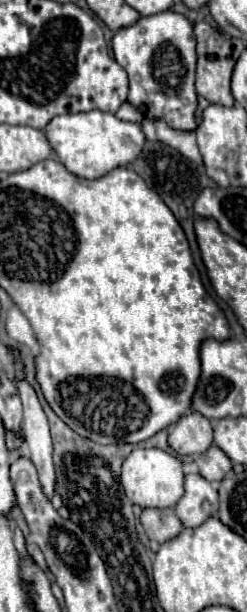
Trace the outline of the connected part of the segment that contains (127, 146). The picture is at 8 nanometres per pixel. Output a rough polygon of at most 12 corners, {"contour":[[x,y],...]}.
{"contour":[[105,111],[53,117],[45,137],[77,177],[131,163],[145,135]]}

